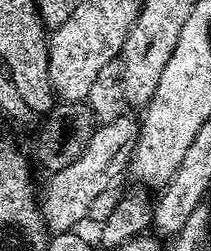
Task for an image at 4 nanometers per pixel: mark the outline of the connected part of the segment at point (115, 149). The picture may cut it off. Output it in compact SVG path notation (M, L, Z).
M131 115L119 117L105 125L97 124L82 153L69 166L48 177L50 179L44 189L42 185L39 202L44 223L53 234L75 230L76 224L85 220L90 202L102 191L117 184L120 172L125 172L128 160L132 157L132 148L139 130L139 120Z

